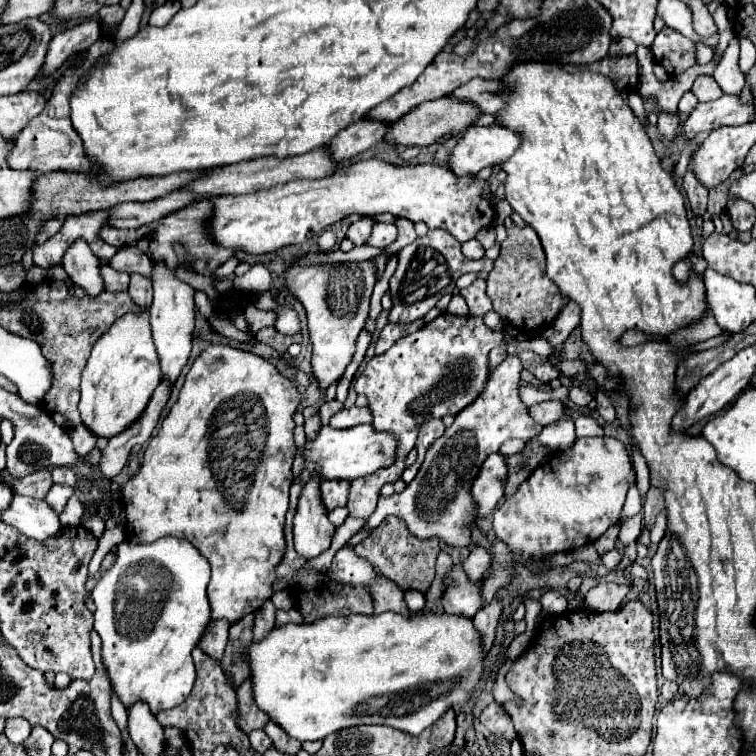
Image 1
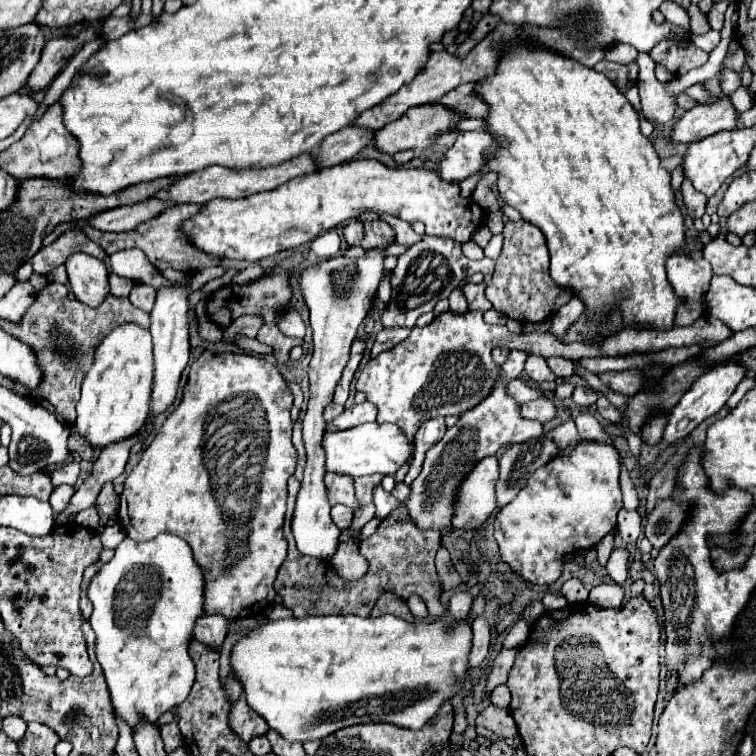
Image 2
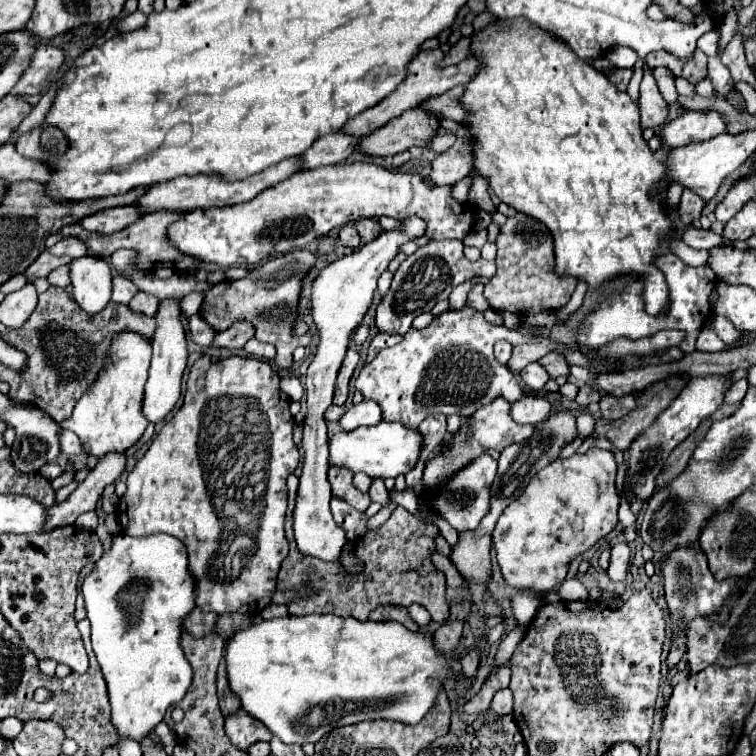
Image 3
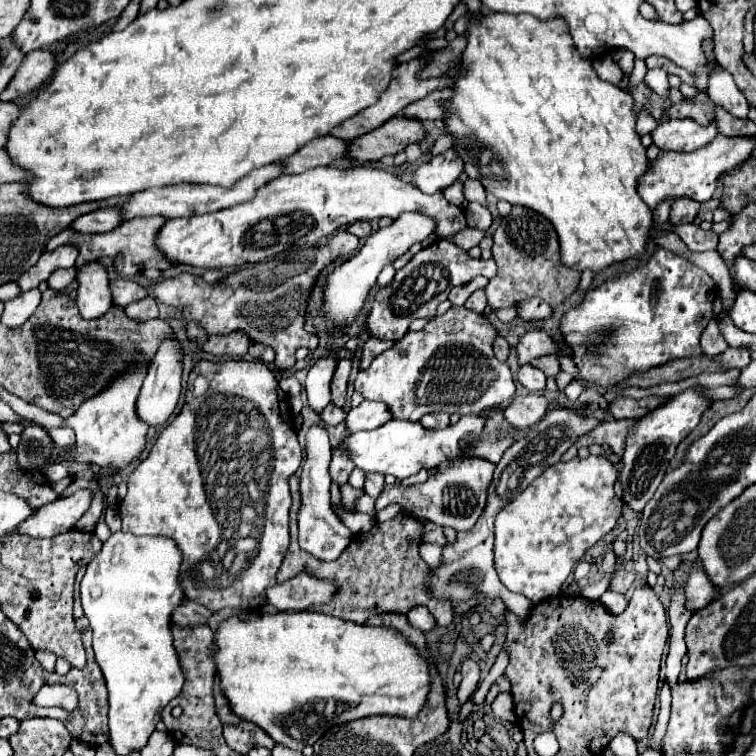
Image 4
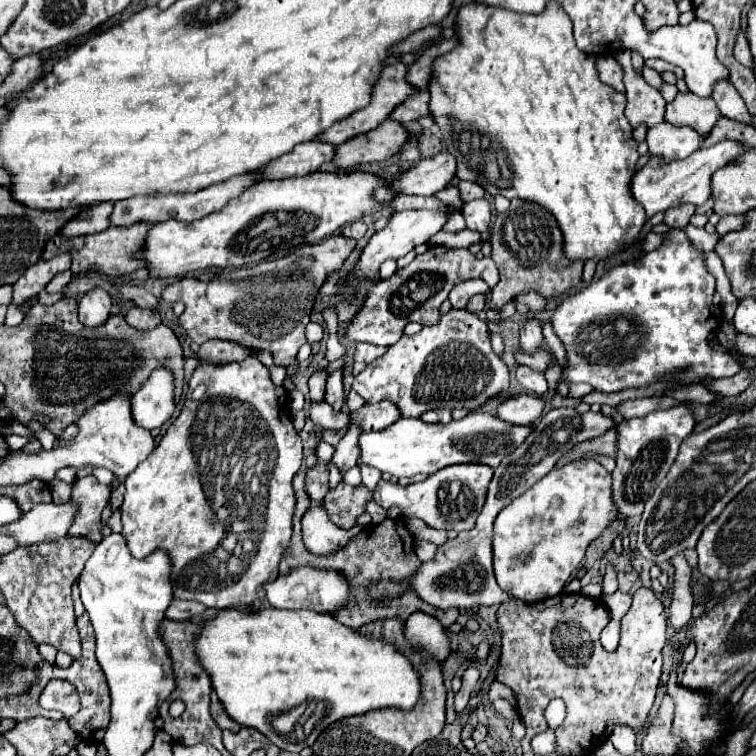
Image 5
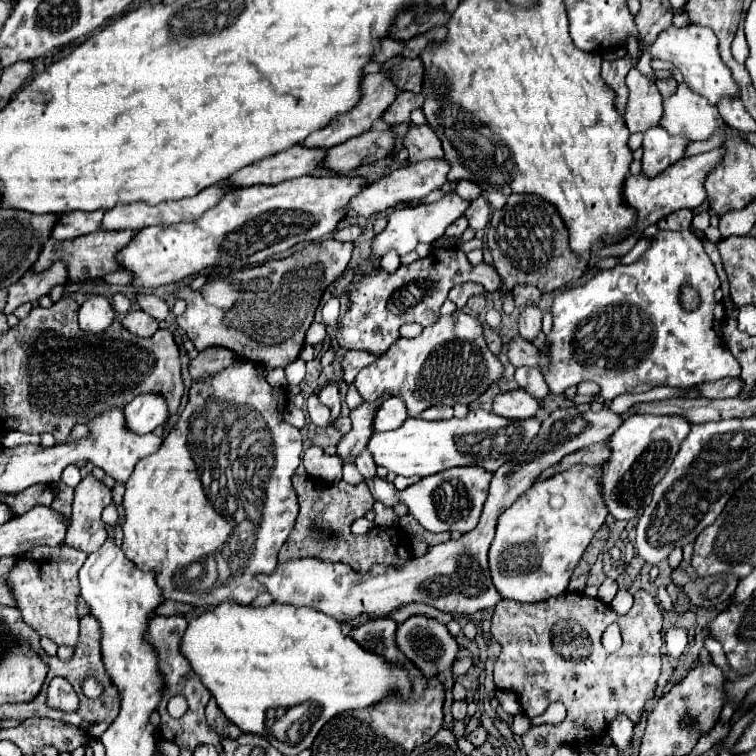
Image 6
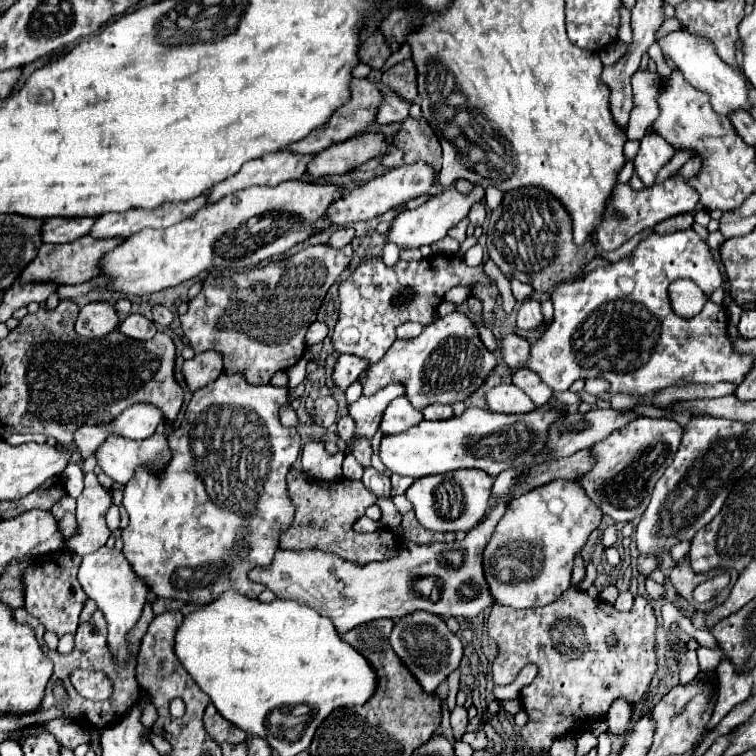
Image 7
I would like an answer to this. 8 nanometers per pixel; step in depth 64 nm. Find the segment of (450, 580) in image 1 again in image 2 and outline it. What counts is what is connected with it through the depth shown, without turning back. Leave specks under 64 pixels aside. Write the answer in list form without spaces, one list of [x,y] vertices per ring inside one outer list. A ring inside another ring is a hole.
[[[456,590],[448,602],[448,614],[454,620],[470,620],[474,596],[468,590]]]

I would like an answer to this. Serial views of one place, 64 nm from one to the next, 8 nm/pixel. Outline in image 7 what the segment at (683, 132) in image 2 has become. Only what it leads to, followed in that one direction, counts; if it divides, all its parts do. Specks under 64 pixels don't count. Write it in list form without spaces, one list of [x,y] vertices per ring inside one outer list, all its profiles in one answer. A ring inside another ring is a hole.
[[[652,130],[640,140],[640,152],[634,160],[634,172],[646,186],[650,186],[656,180],[658,170],[666,166],[674,154],[676,148],[670,142],[666,142],[658,132]]]

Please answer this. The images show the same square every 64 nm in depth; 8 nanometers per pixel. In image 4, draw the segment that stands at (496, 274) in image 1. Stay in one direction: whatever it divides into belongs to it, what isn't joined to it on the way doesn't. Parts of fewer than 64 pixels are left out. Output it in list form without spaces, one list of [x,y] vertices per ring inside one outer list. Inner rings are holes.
[[[514,206],[510,216],[506,216],[494,232],[492,254],[498,264],[498,276],[488,282],[484,292],[488,298],[488,306],[494,310],[516,308],[520,302],[526,302],[530,298],[540,298],[550,306],[560,306],[574,294],[580,282],[580,274],[576,270],[560,264],[558,236],[550,222],[544,216],[520,206]],[[520,246],[524,246],[524,250]],[[526,248],[532,254],[528,254]]]

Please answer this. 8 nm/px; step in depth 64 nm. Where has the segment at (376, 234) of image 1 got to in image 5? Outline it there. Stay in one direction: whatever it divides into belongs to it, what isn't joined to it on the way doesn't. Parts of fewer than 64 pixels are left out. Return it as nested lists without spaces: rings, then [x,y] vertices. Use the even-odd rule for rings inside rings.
[[[356,220],[352,224],[346,224],[342,228],[342,234],[348,236],[348,238],[354,238],[354,240],[360,240],[364,234],[366,234],[366,224],[362,220]]]

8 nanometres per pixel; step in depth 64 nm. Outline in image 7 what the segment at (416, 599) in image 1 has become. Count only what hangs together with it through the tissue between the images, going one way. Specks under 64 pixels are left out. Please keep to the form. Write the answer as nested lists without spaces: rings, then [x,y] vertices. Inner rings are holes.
[[[412,612],[404,616],[392,630],[390,636],[394,652],[402,658],[402,662],[410,668],[410,672],[418,678],[420,686],[426,692],[434,692],[438,684],[460,666],[462,660],[462,642],[456,634],[452,634],[442,618],[438,618],[432,612]]]

